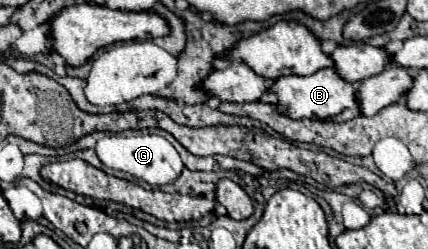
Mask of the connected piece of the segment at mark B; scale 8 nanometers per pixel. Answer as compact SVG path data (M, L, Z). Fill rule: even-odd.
M321 69L307 77L279 77L269 85L269 93L277 95L275 109L277 113L293 119L309 117L309 119L329 119L331 121L349 121L359 115L355 103L355 87L343 81L335 69Z

